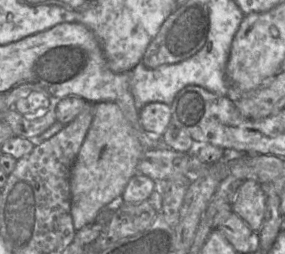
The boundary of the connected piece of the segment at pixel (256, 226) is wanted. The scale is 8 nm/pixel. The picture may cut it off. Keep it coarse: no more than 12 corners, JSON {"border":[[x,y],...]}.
{"border":[[244,181],[232,212],[255,232],[263,224],[266,200],[261,185]]}

